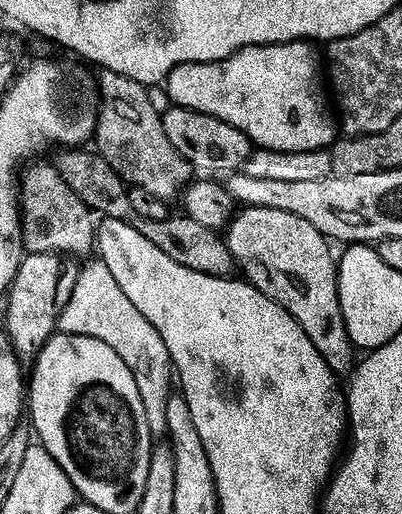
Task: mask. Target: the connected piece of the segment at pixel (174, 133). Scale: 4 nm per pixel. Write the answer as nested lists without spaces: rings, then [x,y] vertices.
[[[170,105],[168,109],[160,111],[163,132],[167,132],[167,140],[171,140],[174,148],[188,160],[190,167],[214,170],[213,174],[217,176],[225,176],[244,167],[251,153],[251,143],[248,136],[239,132],[239,128],[227,124],[227,120],[207,116],[191,108]]]

